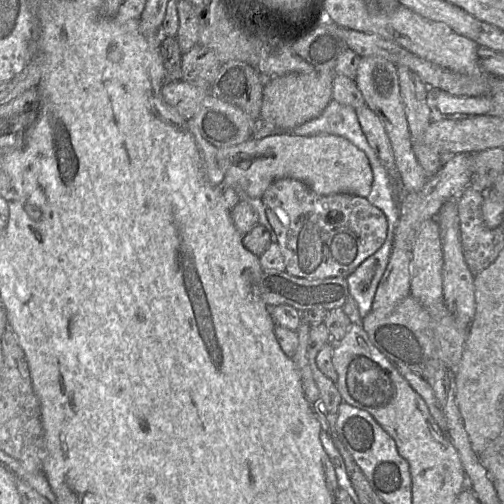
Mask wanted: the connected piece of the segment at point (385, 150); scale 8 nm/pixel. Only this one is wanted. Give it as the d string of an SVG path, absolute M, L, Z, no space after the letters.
M366 104L355 110L361 128L370 146L374 149L385 167L393 185L396 198L401 203L408 192L404 187L401 174L397 168L388 134L379 117Z

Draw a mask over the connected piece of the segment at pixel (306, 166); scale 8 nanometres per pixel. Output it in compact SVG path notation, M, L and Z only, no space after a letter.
M280 133L262 139L249 140L225 148L219 148L216 161L225 176L236 180L243 192L251 198L262 198L266 189L276 180L293 178L306 183L319 195L351 194L367 198L372 189L373 171L366 154L348 139L331 134L313 136Z

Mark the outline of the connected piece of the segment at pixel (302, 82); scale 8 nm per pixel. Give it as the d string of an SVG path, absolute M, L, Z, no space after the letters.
M333 72L291 73L264 79L261 119L278 130L292 130L321 115L333 99Z

